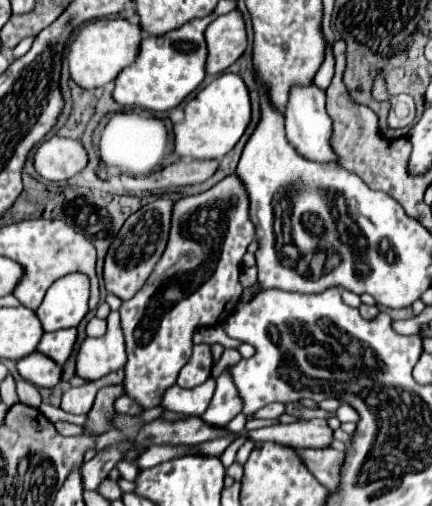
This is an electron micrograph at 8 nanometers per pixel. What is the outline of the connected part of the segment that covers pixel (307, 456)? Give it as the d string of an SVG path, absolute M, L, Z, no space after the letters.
M293 448L309 472L329 490L335 490L343 452L333 448Z

